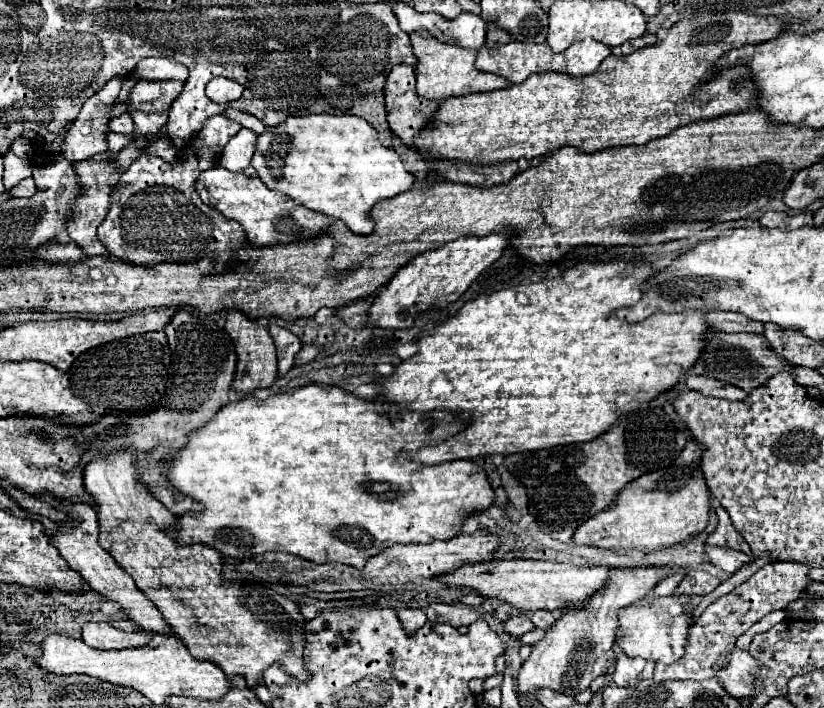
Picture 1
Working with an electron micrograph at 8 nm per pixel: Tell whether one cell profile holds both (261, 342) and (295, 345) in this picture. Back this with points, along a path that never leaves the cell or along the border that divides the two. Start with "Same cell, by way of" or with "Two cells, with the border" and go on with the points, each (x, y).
Two cells, with the border (267, 325), (268, 333), (271, 335), (271, 338), (273, 338), (273, 342), (275, 343), (276, 357), (278, 362), (278, 377)

